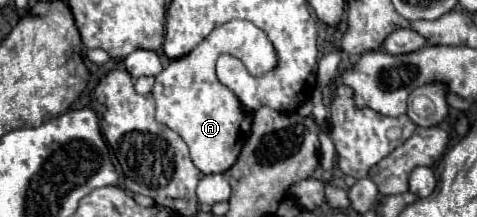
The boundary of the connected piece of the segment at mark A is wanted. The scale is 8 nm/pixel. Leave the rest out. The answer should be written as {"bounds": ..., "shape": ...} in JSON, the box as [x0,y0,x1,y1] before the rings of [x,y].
{"bounds":[152,20,278,174],"shape":[[[230,20],[210,32],[210,36],[196,46],[188,56],[176,58],[156,76],[152,96],[156,100],[156,120],[182,136],[190,148],[194,166],[204,174],[226,172],[238,158],[238,152],[250,134],[252,116],[244,112],[236,96],[218,82],[214,64],[220,54],[236,56],[253,76],[262,76],[278,64],[278,52],[270,46],[266,32],[258,30],[252,22]]]}

